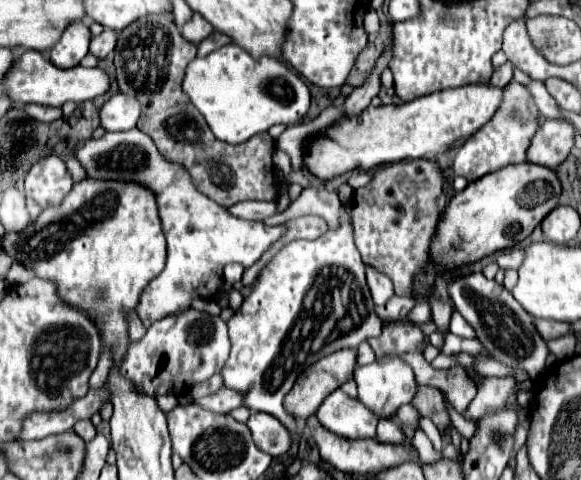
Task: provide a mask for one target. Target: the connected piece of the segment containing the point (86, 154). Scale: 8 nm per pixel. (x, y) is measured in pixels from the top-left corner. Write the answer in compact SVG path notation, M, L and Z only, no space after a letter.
M131 128L125 132L105 132L97 140L95 138L87 140L81 148L77 148L75 160L79 160L79 164L85 168L87 178L135 182L135 184L141 184L147 190L155 192L161 226L163 226L163 232L167 238L167 266L159 276L155 276L147 284L147 290L143 292L141 302L137 306L137 314L145 326L151 326L153 322L157 322L165 316L173 316L173 314L181 314L181 312L189 310L193 306L193 300L197 300L197 298L217 300L223 290L223 266L229 262L243 264L245 268L253 266L261 258L261 254L279 240L279 236L285 230L283 226L265 226L263 222L249 222L249 220L239 220L239 218L231 216L227 212L227 208L219 206L217 202L213 202L211 198L201 194L195 188L195 184L191 182L191 176L185 172L185 168L181 168L179 164L167 162L165 156L161 156L157 146L153 144L153 140L137 128Z

